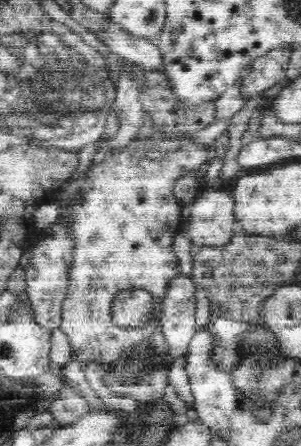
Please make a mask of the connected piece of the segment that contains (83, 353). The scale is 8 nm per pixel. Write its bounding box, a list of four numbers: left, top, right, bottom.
[61,137,213,361]

